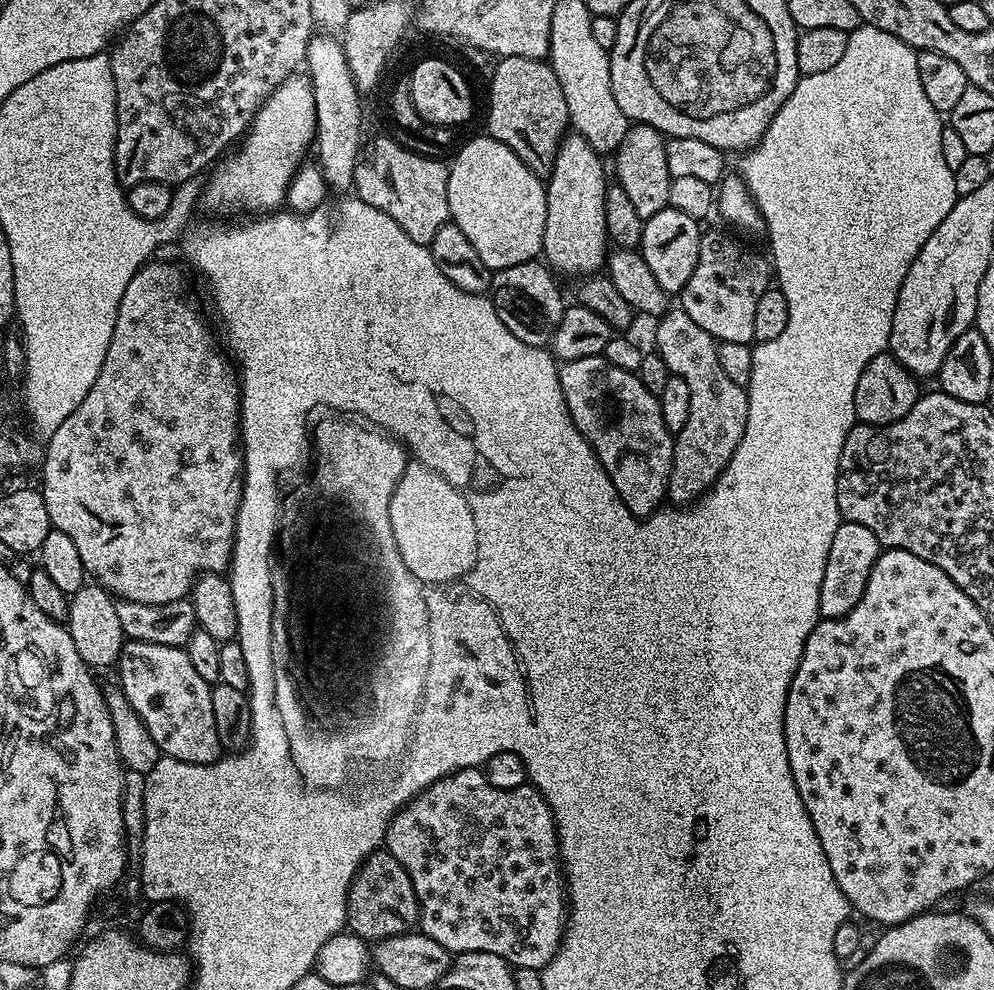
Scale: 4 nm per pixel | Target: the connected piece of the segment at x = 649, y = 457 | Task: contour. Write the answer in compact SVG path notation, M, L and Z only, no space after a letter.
M603 355L565 360L559 369L570 418L582 438L590 442L610 482L614 482L618 498L634 516L651 516L668 491L674 439L662 418L658 397L642 386L637 373L612 368Z

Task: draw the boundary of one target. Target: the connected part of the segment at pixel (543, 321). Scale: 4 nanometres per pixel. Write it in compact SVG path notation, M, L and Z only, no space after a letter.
M536 260L493 271L490 299L494 310L498 310L498 318L502 318L502 326L506 326L514 338L522 338L522 342L539 348L551 345L552 335L558 330L566 307L566 299L555 279L557 277Z

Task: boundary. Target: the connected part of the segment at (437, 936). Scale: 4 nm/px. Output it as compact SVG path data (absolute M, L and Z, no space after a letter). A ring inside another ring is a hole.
M459 768L449 776L441 776L423 792L405 804L393 817L388 826L386 850L410 874L410 882L414 882L416 897L420 903L419 931L434 938L438 946L448 952L485 952L498 954L513 969L535 968L542 970L554 958L564 937L564 930L568 918L568 901L566 899L566 873L560 858L560 836L556 832L556 819L550 806L545 802L544 795L533 788L531 783L525 782L514 790L498 790L498 786L490 786L480 768Z

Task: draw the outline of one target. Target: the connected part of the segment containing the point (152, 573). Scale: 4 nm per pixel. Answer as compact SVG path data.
M149 262L130 278L130 286L126 286L126 294L122 294L122 302L118 306L118 318L114 322L114 334L110 338L110 346L106 350L106 362L102 362L102 370L98 370L98 378L94 378L94 386L90 386L90 394L82 398L82 406L54 430L52 436L47 437L46 444L48 449L44 448L42 452L42 465L44 464L44 485L42 491L44 501L46 502L46 514L50 514L50 522L53 528L62 530L62 534L74 538L74 547L78 550L78 555L82 558L82 566L85 573L100 587L108 589L113 597L130 602L174 602L175 600L185 599L191 593L194 581L201 574L220 574L225 571L232 563L232 546L236 538L236 517L240 515L240 500L244 496L244 453L242 451L242 441L240 439L240 381L238 379L237 369L233 361L229 359L223 351L216 349L216 340L212 337L210 329L204 325L204 320L196 316L196 312L190 305L184 301L184 284L180 281L180 272L172 264L156 264Z

